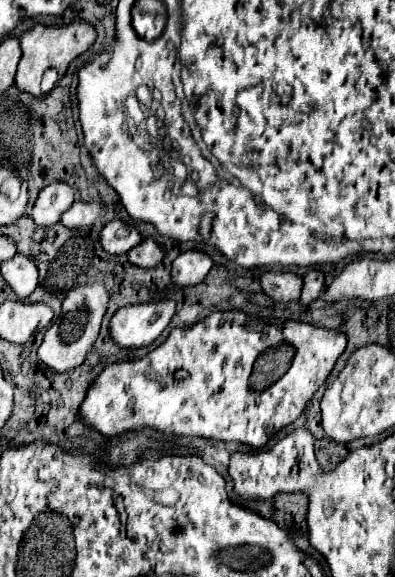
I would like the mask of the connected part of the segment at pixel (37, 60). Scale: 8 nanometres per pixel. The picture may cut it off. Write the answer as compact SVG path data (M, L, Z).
M76 20L64 26L46 26L46 24L34 24L30 30L26 30L20 38L22 46L22 60L18 64L16 72L16 86L22 92L30 92L40 96L40 82L48 68L56 68L60 76L64 76L68 64L78 58L82 52L86 52L92 42L96 40L96 28L86 20Z

